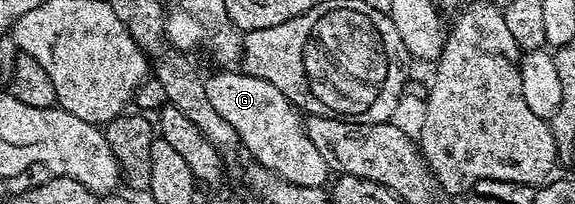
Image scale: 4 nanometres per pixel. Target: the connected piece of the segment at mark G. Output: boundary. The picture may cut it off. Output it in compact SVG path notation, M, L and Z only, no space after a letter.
M241 70L218 71L222 72L205 77L208 98L217 113L236 130L241 147L246 147L254 160L259 163L263 160L294 160L294 156L306 152L306 144L312 141L306 133L303 117L299 109L272 86L272 82L264 82Z

